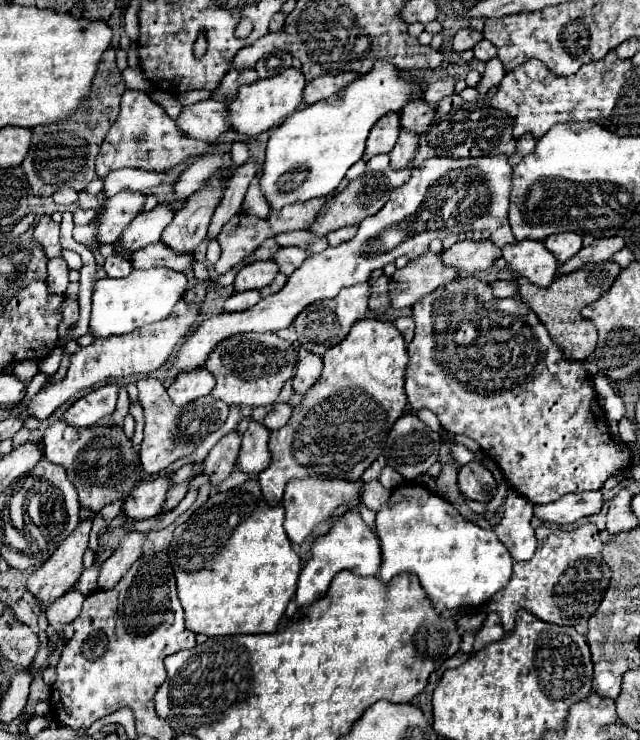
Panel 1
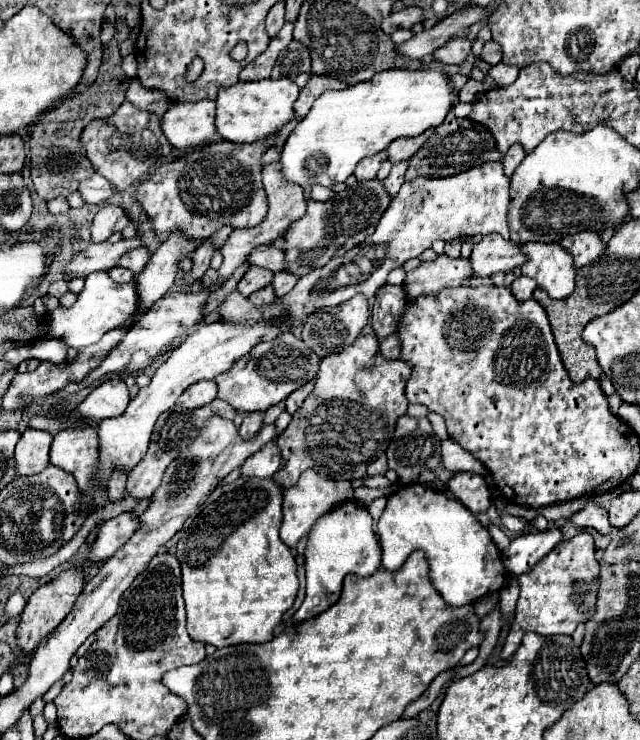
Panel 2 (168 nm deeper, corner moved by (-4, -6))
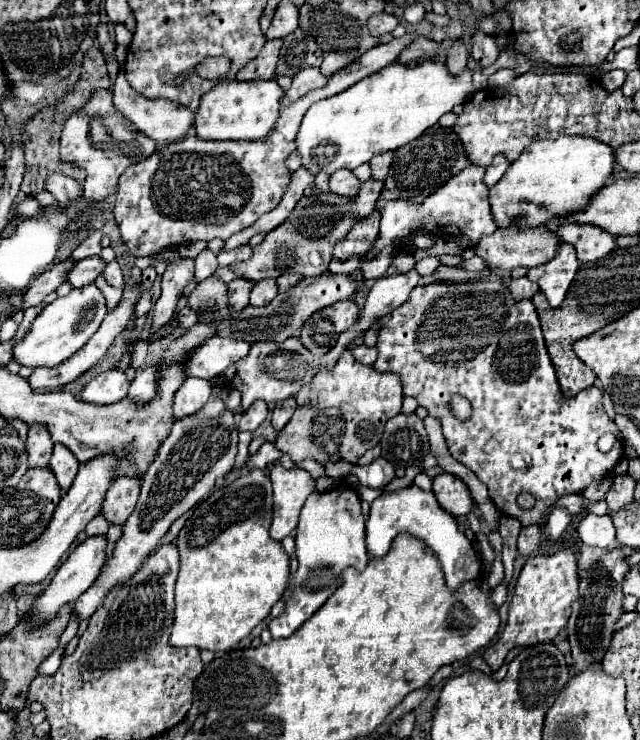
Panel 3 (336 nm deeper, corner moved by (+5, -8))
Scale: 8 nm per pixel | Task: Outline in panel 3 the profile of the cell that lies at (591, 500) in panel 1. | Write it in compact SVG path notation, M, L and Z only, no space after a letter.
M586 514L578 528L578 536L582 538L584 544L588 546L598 546L598 548L610 548L616 540L616 528L608 516L596 516L596 514Z

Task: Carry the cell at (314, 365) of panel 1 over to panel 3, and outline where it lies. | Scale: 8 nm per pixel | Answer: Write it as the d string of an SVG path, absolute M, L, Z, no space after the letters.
M294 396L288 398L288 400L284 400L284 402L280 402L274 408L274 412L272 412L272 426L274 426L274 430L280 432L288 424L288 420L292 418L294 410L296 410L296 398Z

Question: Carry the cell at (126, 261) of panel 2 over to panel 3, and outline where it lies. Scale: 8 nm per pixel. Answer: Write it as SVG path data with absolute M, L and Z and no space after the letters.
M90 256L90 258L84 258L76 264L76 268L72 270L72 276L68 278L68 282L74 288L80 288L80 286L92 284L104 270L106 270L106 262L100 256Z

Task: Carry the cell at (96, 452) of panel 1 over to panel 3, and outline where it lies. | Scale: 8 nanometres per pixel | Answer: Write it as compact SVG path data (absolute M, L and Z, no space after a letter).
M54 444L54 452L50 458L50 470L54 472L62 490L70 488L70 484L78 472L78 466L80 466L80 462L68 448L64 448L64 444Z

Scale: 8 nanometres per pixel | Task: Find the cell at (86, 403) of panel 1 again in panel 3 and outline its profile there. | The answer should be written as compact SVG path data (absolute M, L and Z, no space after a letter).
M114 368L114 370L108 370L108 372L94 376L82 388L80 400L100 404L100 406L108 406L108 404L114 404L114 402L120 402L122 398L126 398L128 386L130 384L128 384L126 376L118 368Z

